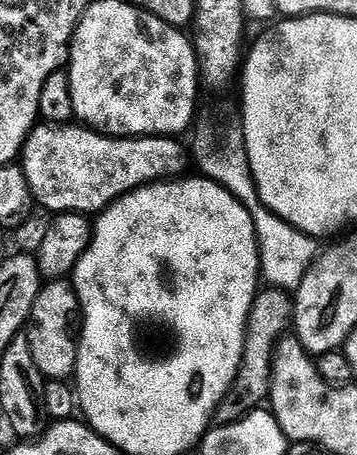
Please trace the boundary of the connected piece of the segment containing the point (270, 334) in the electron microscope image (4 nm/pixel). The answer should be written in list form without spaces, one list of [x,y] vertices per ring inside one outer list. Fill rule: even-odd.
[[[270,285],[258,290],[249,310],[249,320],[245,326],[245,348],[237,376],[229,386],[229,392],[221,398],[217,412],[213,414],[212,422],[216,426],[231,425],[243,416],[258,410],[268,400],[273,380],[273,358],[277,356],[277,347],[281,340],[290,334],[293,327],[294,310],[295,299],[290,292]]]

